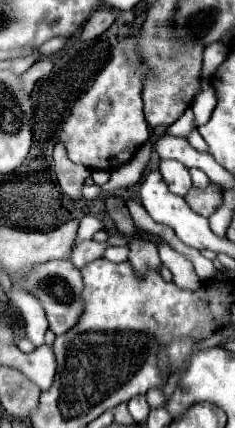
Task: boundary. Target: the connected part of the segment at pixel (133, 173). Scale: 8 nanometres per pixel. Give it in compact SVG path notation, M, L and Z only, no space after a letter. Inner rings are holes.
M158 126L153 129L151 138L136 152L136 156L124 164L124 166L118 166L112 170L112 178L102 186L102 194L112 194L120 188L128 188L128 186L134 186L144 170L148 168L148 162L150 162L150 154L152 154L152 146L160 139L167 131L166 126Z

